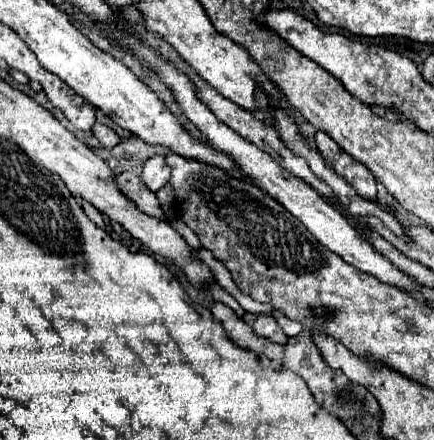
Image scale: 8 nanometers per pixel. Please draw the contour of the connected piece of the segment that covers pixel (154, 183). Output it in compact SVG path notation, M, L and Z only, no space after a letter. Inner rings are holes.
M165 156L149 158L141 174L141 178L147 182L147 188L151 188L151 192L157 192L159 188L163 188L169 182L169 176L171 176L171 168L167 166Z

